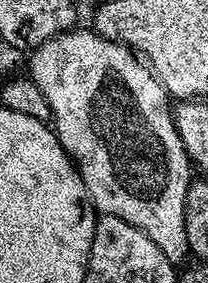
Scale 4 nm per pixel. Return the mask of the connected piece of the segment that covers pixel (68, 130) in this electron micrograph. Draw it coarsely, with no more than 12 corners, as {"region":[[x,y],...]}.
{"region":[[92,29],[28,78],[92,206],[190,258],[171,96]]}

